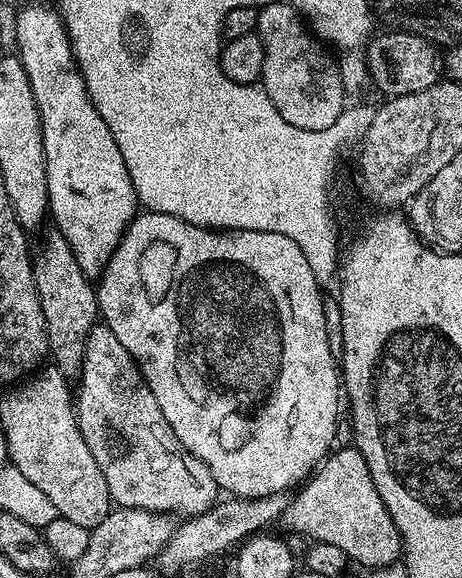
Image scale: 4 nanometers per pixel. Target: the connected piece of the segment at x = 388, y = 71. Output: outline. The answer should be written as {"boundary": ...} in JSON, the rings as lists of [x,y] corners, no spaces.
{"boundary":[[[386,31],[378,32],[365,49],[365,63],[369,67],[369,81],[377,84],[377,89],[386,98],[399,95],[415,95],[415,91],[427,91],[427,87],[437,84],[443,77],[443,53],[438,46],[421,38],[419,34]]]}

